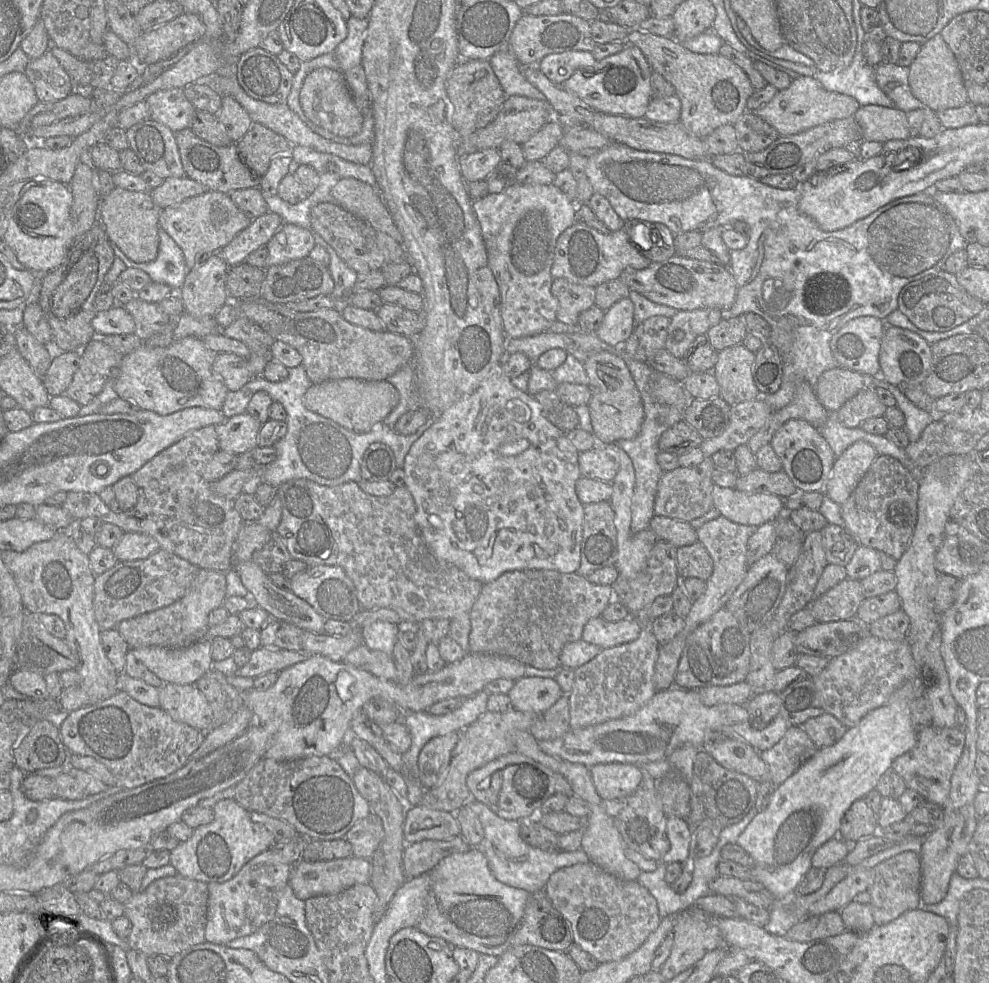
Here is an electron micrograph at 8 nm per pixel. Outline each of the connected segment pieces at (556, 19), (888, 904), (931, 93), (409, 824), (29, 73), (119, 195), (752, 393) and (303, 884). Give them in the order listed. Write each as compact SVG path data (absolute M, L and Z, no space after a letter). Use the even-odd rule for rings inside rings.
M527 13L519 18L510 35L507 48L522 66L536 66L545 56L567 51L592 51L596 45L591 38L590 23L569 13L558 15L534 16Z
M913 851L900 853L873 869L873 882L867 890L871 895L871 909L875 926L885 925L921 903L921 858Z
M940 33L920 46L909 67L908 82L912 94L925 108L934 112L961 107L969 102L959 64Z
M421 803L408 807L405 812L403 838L406 845L423 840L446 840L459 833L455 813L433 810Z
M49 50L39 58L29 60L24 73L34 86L36 96L40 102L60 101L74 91L70 76Z
M115 187L99 206L99 221L111 242L132 261L147 263L157 257L159 248L160 209L153 203L150 192L135 192Z
M742 343L718 351L717 361L712 373L720 387L720 396L730 406L761 396L753 379L755 356L755 353L747 349Z
M357 857L330 861L307 862L299 860L292 865L288 885L295 896L303 901L319 896L336 894L356 884L370 882L371 861Z

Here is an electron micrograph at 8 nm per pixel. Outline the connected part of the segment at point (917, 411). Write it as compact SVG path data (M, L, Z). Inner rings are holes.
M881 375L869 377L869 387L881 387L889 390L897 401L897 407L904 413L906 423L903 427L911 443L916 442L923 430L935 419L929 413L913 404L897 386L887 382Z

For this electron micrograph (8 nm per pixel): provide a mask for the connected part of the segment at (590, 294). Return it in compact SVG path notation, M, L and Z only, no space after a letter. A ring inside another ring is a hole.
M554 278L551 292L558 299L557 320L576 325L581 312L595 305L595 287Z

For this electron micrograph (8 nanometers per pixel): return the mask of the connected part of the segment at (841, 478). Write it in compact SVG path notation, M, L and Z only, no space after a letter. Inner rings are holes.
M865 441L850 445L835 459L824 494L839 505L846 502L878 456L876 449Z

